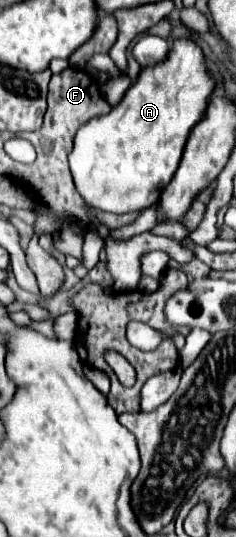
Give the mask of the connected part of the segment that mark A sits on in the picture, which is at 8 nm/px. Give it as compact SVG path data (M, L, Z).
M174 39L168 57L156 65L144 67L122 101L112 107L110 113L96 117L78 129L74 149L70 153L70 171L74 175L74 185L86 203L110 213L144 211L156 203L160 191L170 183L180 165L190 131L206 117L208 99L214 87L216 79L206 65L202 49L190 39Z

